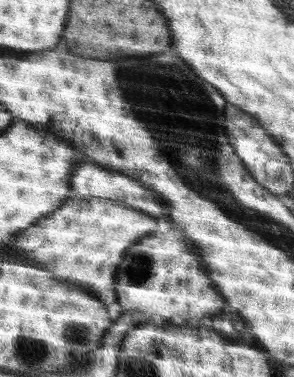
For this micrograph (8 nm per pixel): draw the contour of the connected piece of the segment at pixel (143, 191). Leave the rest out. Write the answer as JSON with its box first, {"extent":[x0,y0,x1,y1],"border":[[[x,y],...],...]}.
{"extent":[72,162,165,218],"border":[[[82,162],[76,168],[74,176],[72,176],[72,189],[74,189],[74,198],[76,199],[87,197],[108,198],[116,202],[127,203],[128,206],[135,207],[136,210],[144,210],[146,214],[154,215],[156,218],[165,215],[165,202],[151,188],[130,178],[127,174],[122,174],[110,168],[100,167],[92,162]]]}

